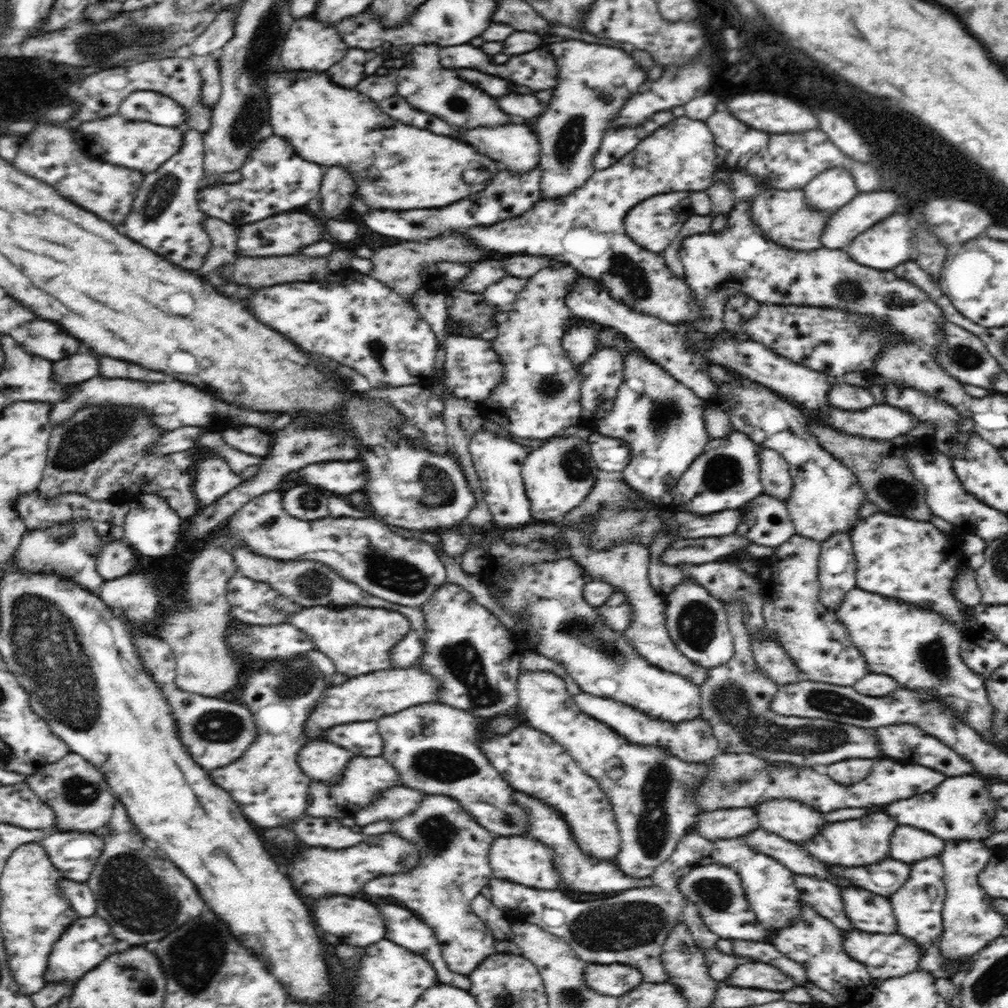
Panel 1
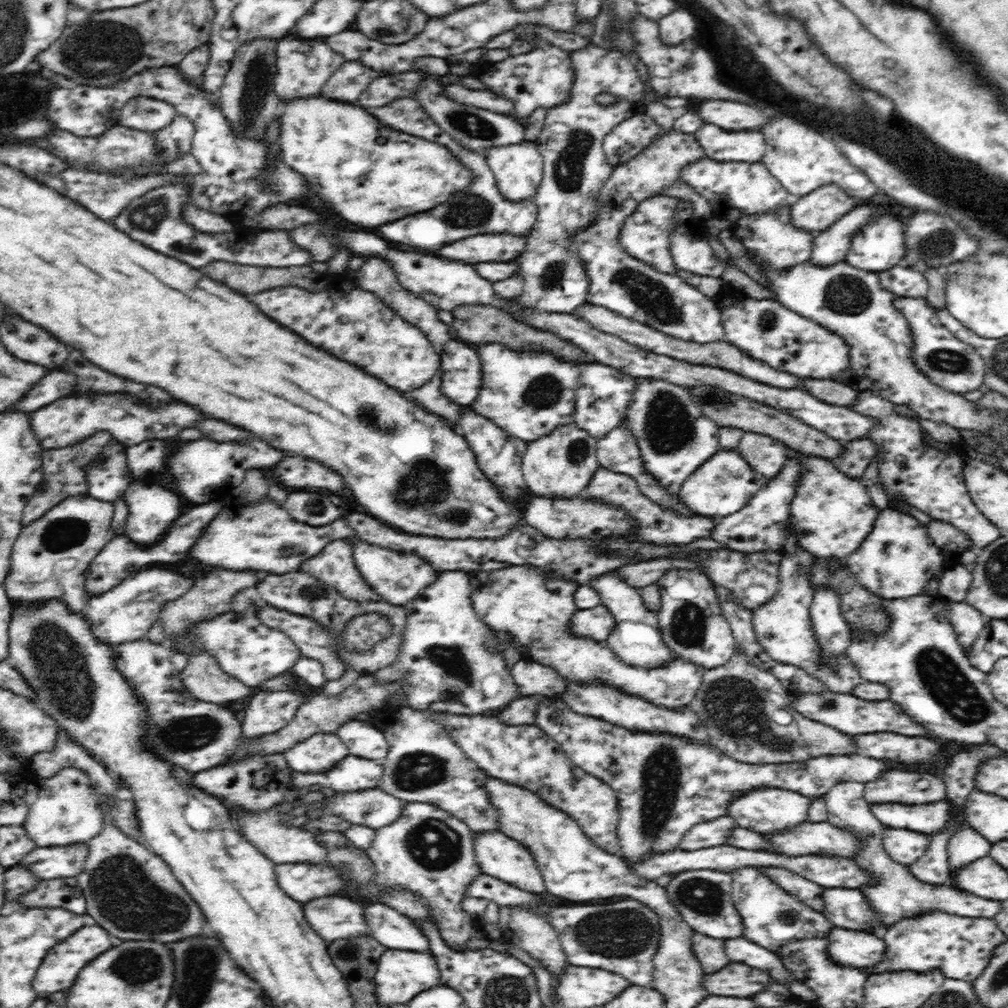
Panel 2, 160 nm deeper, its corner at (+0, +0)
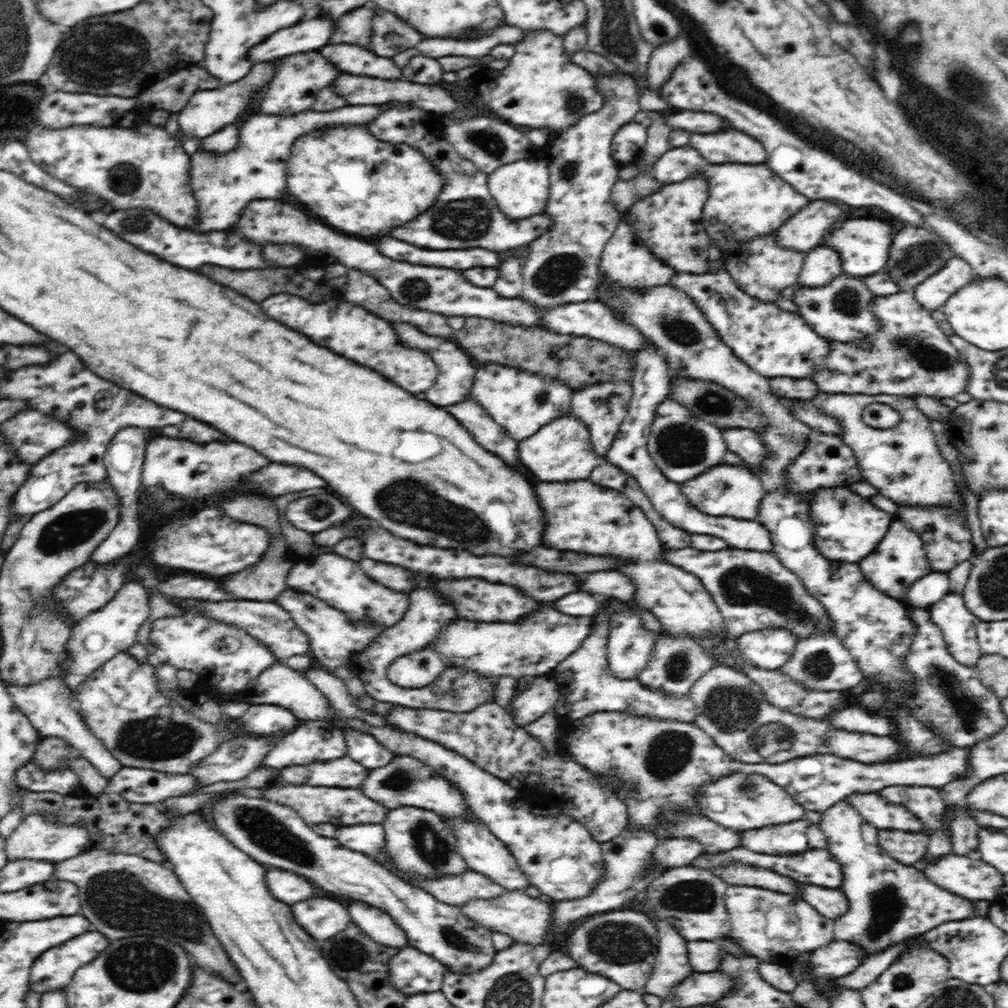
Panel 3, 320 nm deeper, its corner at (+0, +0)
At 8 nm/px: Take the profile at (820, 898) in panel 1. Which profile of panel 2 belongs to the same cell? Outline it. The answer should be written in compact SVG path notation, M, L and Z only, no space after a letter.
M765 867L763 874L784 891L796 896L803 904L826 916L826 905L824 905L826 889L824 887L806 880L806 877L792 874L785 868Z

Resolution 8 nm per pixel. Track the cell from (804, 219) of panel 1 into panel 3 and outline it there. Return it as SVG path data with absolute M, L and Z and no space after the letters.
M775 232L770 236L754 238L741 244L737 252L724 256L724 270L730 273L734 284L756 300L774 303L781 297L784 288L797 283L799 272L803 267L806 252L794 252L777 244Z

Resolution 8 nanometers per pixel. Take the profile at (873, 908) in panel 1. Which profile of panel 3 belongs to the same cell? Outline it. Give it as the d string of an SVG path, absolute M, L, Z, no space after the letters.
M799 883L798 897L825 918L836 920L848 911L848 900L839 889Z

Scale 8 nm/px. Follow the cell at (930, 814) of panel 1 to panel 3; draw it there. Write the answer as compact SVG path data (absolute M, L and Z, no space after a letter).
M854 794L846 798L866 822L886 830L906 830L920 832L923 827L916 816L912 816L905 806L886 804L878 794Z

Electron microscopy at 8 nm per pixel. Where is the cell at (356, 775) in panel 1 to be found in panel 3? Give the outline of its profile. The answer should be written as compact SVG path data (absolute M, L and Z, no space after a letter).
M342 756L330 762L318 762L308 766L294 766L282 770L282 780L290 784L312 784L312 786L332 786L332 788L358 788L364 776L364 768Z

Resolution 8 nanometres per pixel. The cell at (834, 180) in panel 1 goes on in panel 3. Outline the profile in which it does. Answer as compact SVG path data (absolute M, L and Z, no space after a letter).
M811 200L806 204L800 212L796 212L786 220L787 222L775 232L777 244L781 244L782 248L793 250L794 252L808 252L812 248L821 244L824 236L828 235L830 230L834 228L834 222L844 220L844 214L840 210L843 206L839 201L826 200Z

